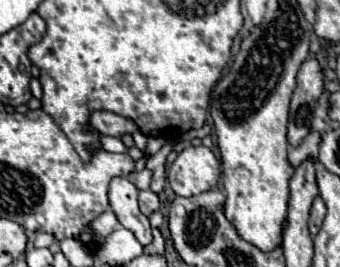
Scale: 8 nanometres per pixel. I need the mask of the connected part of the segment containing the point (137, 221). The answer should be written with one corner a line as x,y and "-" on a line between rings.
115,177
109,184
109,204
117,220
129,228
141,244
151,242
151,226
145,214
141,214
138,204
137,187
124,177

